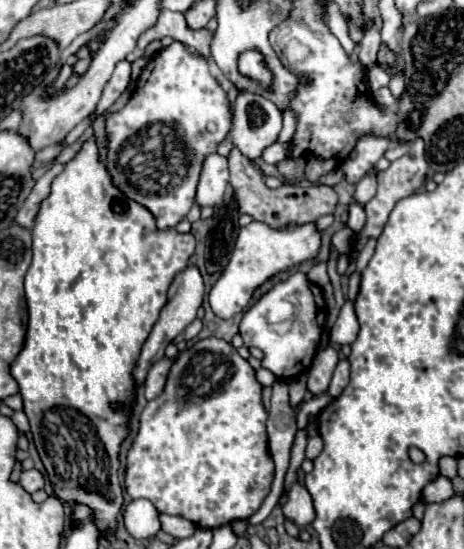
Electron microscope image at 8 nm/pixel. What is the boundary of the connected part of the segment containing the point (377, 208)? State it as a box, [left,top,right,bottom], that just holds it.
[356,138,428,248]

